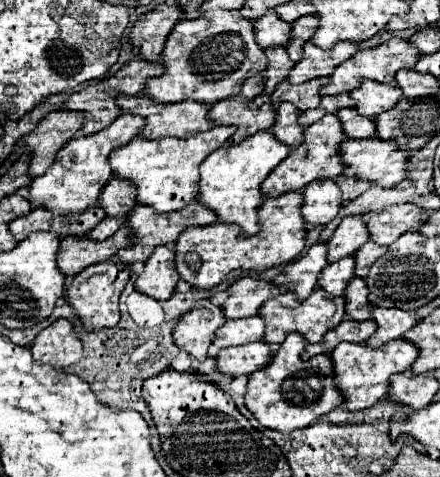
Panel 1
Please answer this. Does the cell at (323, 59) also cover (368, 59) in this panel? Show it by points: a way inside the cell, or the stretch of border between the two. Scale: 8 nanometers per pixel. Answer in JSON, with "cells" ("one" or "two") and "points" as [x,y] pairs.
{"cells":"two","points":[[331,77],[333,71],[337,69],[338,66],[341,66],[342,62],[345,62],[348,58],[354,57],[354,54],[357,53],[359,49]]}

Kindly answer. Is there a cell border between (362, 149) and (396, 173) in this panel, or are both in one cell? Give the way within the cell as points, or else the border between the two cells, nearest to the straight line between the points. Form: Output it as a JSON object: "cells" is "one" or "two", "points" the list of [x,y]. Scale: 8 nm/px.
{"cells":"one","points":[[382,155]]}

